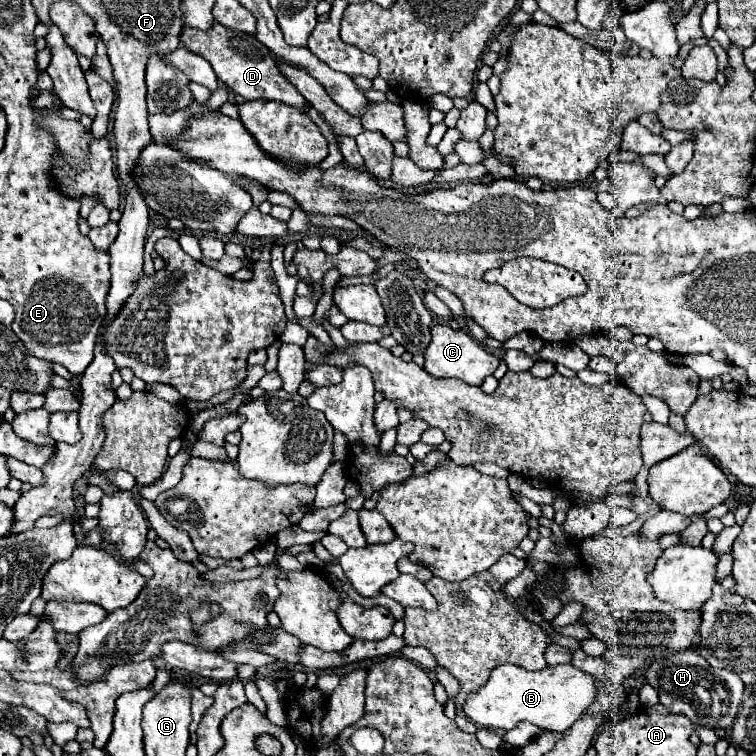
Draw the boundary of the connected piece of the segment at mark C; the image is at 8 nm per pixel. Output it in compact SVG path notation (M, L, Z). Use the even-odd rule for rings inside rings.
M432 325L430 329L432 333L432 341L424 351L424 371L428 371L432 377L436 379L462 379L468 385L476 385L480 387L482 381L492 375L500 363L498 357L494 357L484 345L480 345L478 341L474 341L468 333L464 333L462 329L452 329L450 325Z

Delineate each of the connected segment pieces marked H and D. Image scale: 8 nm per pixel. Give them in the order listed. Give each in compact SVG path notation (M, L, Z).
M690 649L672 653L662 661L652 661L644 677L658 691L660 703L664 707L668 707L672 713L686 715L692 723L706 727L732 727L744 693L744 683L734 673L712 667L702 655Z
M214 23L214 27L208 29L208 31L198 31L198 29L192 29L192 27L184 27L184 31L180 35L180 41L186 49L190 49L192 53L204 57L212 65L212 69L214 69L216 77L220 79L220 83L230 87L236 95L244 97L246 101L268 99L268 101L282 101L286 105L304 109L306 99L280 73L280 69L276 67L268 47L264 47L258 39L254 39L254 35L236 33L232 29L226 29L220 23Z

